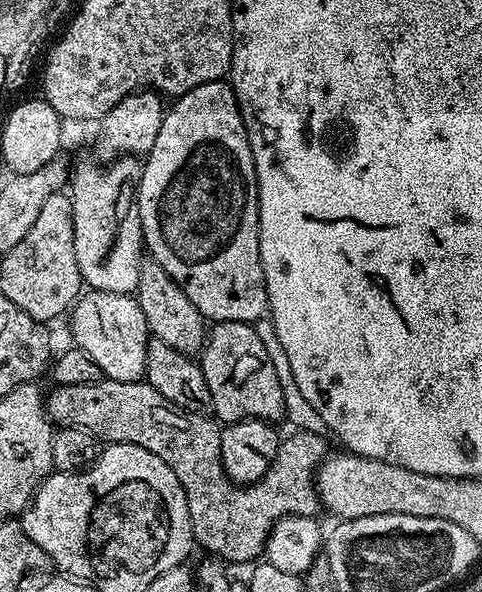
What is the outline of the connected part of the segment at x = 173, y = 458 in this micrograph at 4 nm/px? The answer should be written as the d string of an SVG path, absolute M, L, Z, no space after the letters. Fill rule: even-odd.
M103 377L100 381L88 385L55 386L54 392L45 396L46 412L50 422L58 427L83 427L92 433L103 444L127 443L140 445L148 449L148 453L156 453L172 473L180 481L184 489L184 497L188 501L188 513L192 521L192 533L195 544L206 550L205 554L217 557L227 564L246 563L249 559L257 560L265 552L270 531L282 519L289 515L317 516L320 511L318 485L316 476L318 467L328 454L327 436L295 430L291 439L283 438L278 445L274 463L264 473L259 483L234 483L224 473L224 465L220 457L220 433L222 427L209 414L201 415L180 409L172 405L152 385L145 381L129 383L128 381L112 381Z

